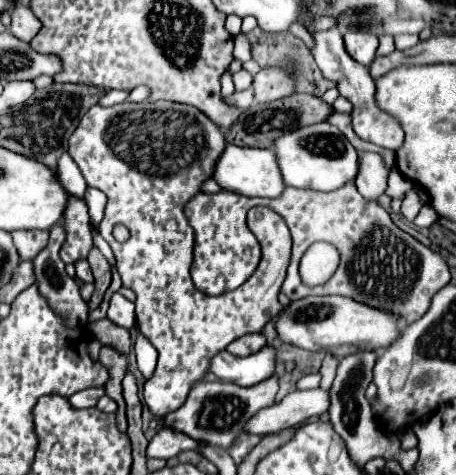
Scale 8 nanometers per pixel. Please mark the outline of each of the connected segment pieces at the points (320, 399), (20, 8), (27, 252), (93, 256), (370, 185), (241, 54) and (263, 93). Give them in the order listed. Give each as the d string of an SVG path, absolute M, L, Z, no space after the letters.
M308 389L308 391L294 391L288 393L280 403L272 407L264 407L262 411L254 413L242 427L248 435L274 435L286 427L294 427L306 423L306 419L326 413L330 405L328 391L322 389Z
M16 5L12 9L10 33L22 41L32 41L32 37L38 31L40 31L40 21L36 19L36 15L32 15L32 9L24 5Z
M14 231L14 245L22 257L22 261L32 261L38 251L44 247L44 243L48 243L48 231Z
M94 247L94 249L90 251L90 255L88 255L88 263L90 263L92 273L94 273L94 279L96 279L96 281L94 281L96 289L94 289L94 295L92 295L90 303L88 303L88 309L94 311L94 309L100 305L100 301L102 301L102 297L104 297L108 285L110 285L112 273L110 273L110 265L108 265L106 257L104 257L96 247Z
M358 151L358 159L360 159L360 167L358 167L358 175L354 179L356 187L362 197L376 199L386 189L388 169L384 167L382 157L376 153Z
M238 35L236 39L236 45L234 45L234 57L236 59L240 59L240 61L248 61L248 59L252 59L252 55L250 55L250 41L244 37L244 35Z
M266 67L258 75L254 75L252 87L258 103L276 101L294 93L294 81L282 69L276 67Z

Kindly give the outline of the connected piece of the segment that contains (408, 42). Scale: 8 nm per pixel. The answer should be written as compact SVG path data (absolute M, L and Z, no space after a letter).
M396 35L394 37L394 41L396 41L396 49L410 49L410 47L414 47L414 45L418 45L418 35Z

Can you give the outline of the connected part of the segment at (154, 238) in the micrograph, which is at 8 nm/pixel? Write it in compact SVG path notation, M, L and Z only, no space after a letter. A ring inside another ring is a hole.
M174 101L118 103L112 107L94 105L80 119L76 131L70 137L68 153L80 167L86 183L108 195L106 215L100 223L100 235L114 251L124 287L130 287L136 293L138 329L158 351L156 371L144 385L144 401L154 417L164 417L176 411L184 403L192 383L200 381L208 371L212 355L220 353L242 335L260 333L262 327L274 319L282 307L278 301L278 291L290 263L292 237L284 219L268 207L252 207L248 211L248 229L262 247L262 259L256 273L246 283L230 293L212 297L196 291L190 279L194 231L186 221L184 203L188 203L188 199L192 199L192 195L196 195L200 185L208 179L208 171L212 171L212 159L216 159L222 145L226 143L218 123L208 119L200 109ZM116 223L122 223L130 229L130 239L126 243L118 243L114 239L112 229Z

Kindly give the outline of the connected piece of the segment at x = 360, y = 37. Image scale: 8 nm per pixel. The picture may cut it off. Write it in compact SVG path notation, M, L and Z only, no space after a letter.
M348 31L344 33L344 47L354 61L358 61L364 67L370 67L370 63L376 57L378 37L362 31Z

